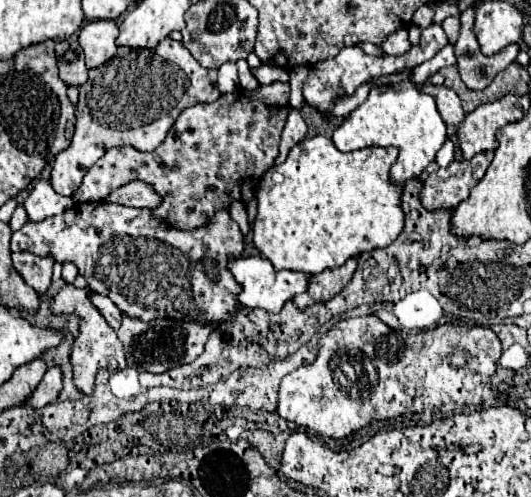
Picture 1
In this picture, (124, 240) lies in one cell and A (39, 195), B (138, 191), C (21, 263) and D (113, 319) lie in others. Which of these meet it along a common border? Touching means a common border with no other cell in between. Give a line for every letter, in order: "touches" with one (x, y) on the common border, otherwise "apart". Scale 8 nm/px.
A: touches (51, 216)
B: touches (128, 206)
C: touches (36, 254)
D: touches (108, 298)

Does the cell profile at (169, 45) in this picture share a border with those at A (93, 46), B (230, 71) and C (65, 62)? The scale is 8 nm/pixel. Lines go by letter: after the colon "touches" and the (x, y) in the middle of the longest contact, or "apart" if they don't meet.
A: touches (106, 61)
B: touches (216, 83)
C: touches (86, 79)

